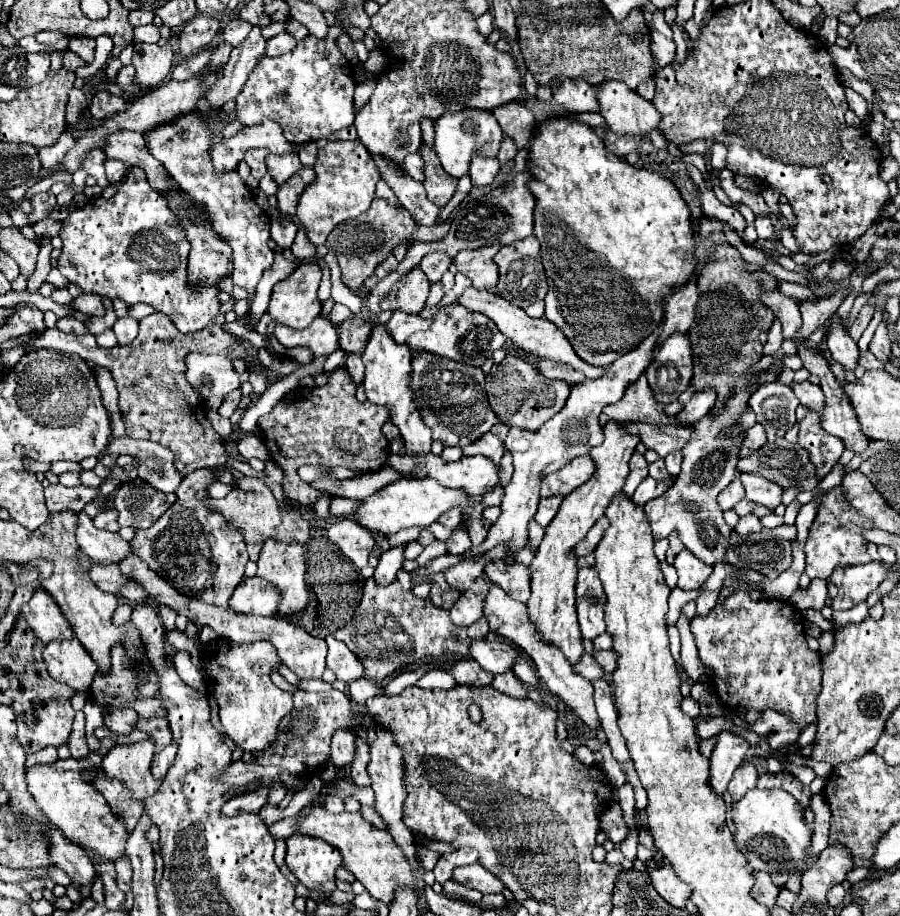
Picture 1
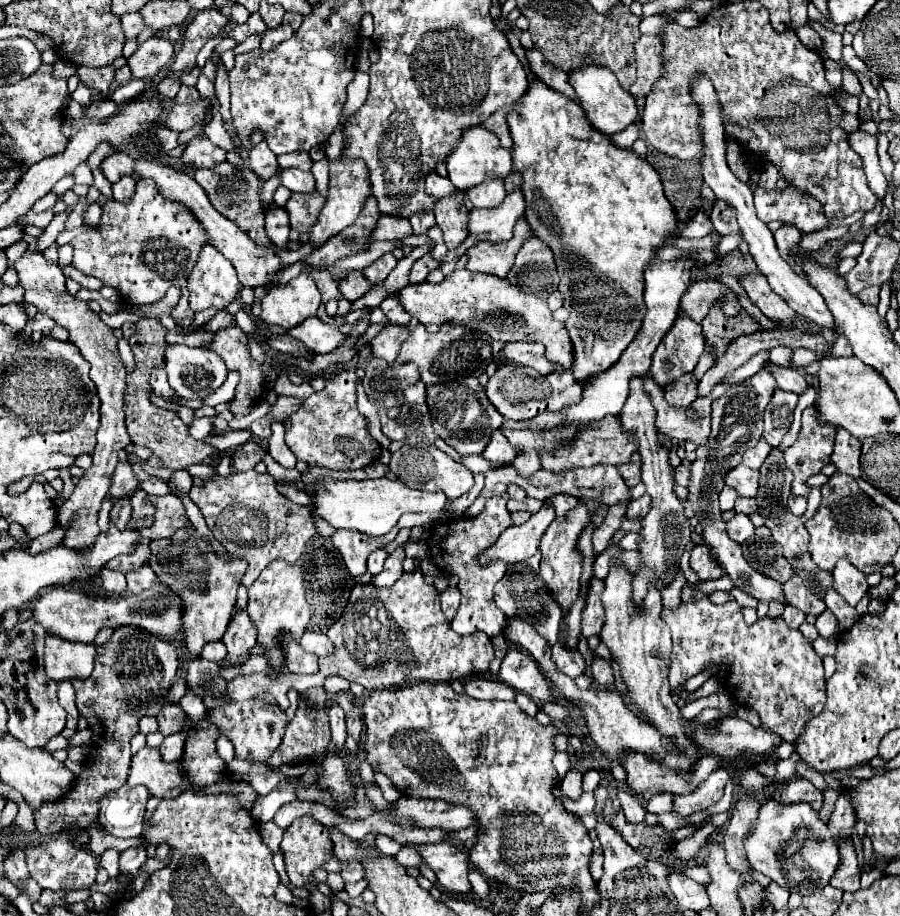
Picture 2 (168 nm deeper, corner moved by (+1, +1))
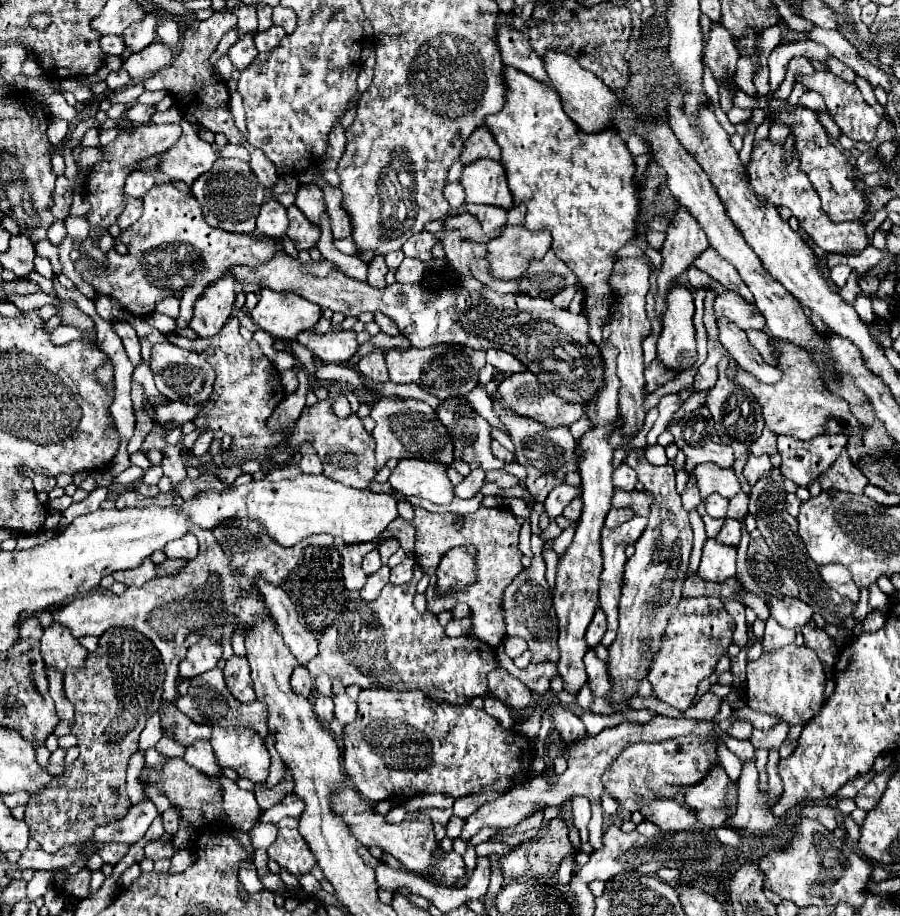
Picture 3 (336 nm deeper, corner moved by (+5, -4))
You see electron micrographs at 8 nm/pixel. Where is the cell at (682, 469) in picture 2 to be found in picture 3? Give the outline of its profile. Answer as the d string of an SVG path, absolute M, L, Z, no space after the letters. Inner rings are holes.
M688 479L686 489L684 489L684 493L682 493L682 505L684 505L686 511L690 511L690 509L696 509L698 503L700 503L698 487L694 487L694 479Z

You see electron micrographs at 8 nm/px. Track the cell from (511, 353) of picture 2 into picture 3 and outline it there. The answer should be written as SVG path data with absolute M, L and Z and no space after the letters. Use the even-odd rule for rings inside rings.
M486 349L486 361L502 373L518 373L524 369L522 363L518 363L518 359L514 355L500 351L500 349Z

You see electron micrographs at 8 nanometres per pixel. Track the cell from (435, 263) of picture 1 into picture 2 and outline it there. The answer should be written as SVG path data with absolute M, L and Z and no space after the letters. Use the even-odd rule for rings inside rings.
M426 254L424 258L420 258L420 260L416 260L412 264L412 268L410 268L410 282L424 282L428 272L438 268L438 266L440 266L440 262L436 262L430 254Z

